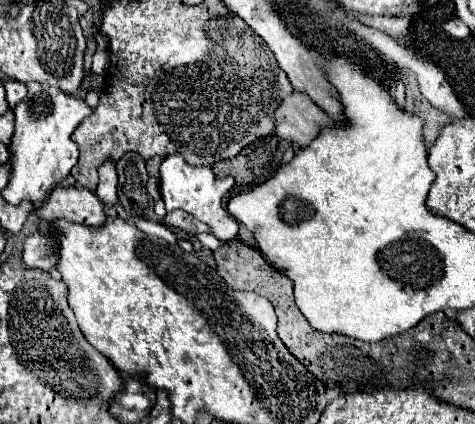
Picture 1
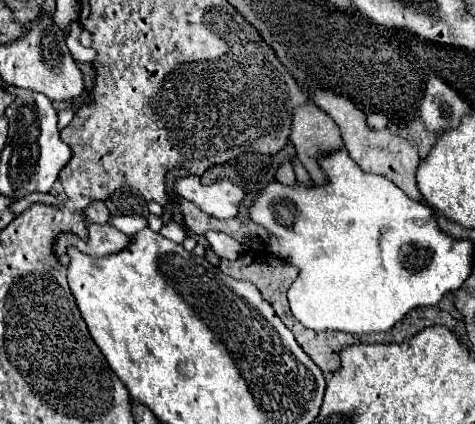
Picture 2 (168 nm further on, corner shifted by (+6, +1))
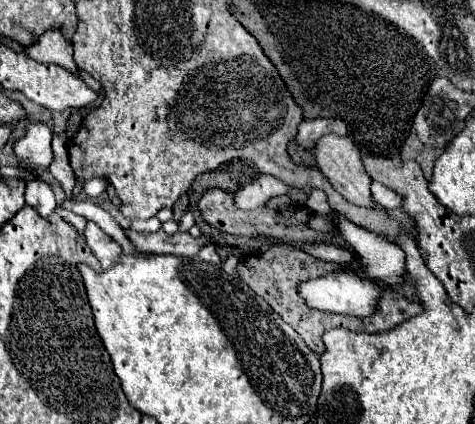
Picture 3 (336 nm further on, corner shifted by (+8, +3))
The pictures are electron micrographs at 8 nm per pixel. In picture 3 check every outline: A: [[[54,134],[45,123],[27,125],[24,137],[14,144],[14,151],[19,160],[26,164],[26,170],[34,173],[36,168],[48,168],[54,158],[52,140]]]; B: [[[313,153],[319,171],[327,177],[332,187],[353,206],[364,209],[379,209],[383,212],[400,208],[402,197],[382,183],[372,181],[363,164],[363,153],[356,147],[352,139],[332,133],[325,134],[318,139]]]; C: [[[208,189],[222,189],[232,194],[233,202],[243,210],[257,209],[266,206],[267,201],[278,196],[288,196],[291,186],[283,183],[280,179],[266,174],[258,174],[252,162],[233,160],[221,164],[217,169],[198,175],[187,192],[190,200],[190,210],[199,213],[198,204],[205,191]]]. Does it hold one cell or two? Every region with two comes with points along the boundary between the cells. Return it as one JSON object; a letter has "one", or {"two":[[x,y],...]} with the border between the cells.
{"A":"one","B":{"two":[[372,181],[369,187],[372,197],[387,210]]},"C":{"two":[[259,175],[245,184],[231,193]]}}

